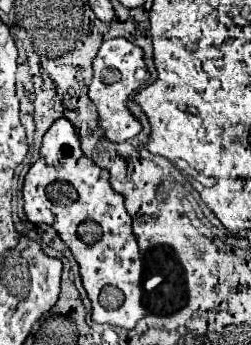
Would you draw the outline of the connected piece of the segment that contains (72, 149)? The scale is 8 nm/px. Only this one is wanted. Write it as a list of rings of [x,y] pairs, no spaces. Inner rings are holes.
[[[59,118],[43,136],[41,156],[25,176],[23,200],[27,220],[35,224],[51,224],[79,262],[81,280],[92,306],[92,320],[121,328],[135,328],[135,324],[147,314],[147,308],[143,306],[143,256],[131,228],[131,216],[125,210],[123,196],[111,188],[109,172],[83,154],[75,126],[67,118]],[[83,220],[95,220],[101,224],[103,236],[99,242],[85,244],[79,238],[77,228]],[[103,284],[113,284],[123,290],[125,302],[121,308],[105,310],[101,306],[98,298]]]

